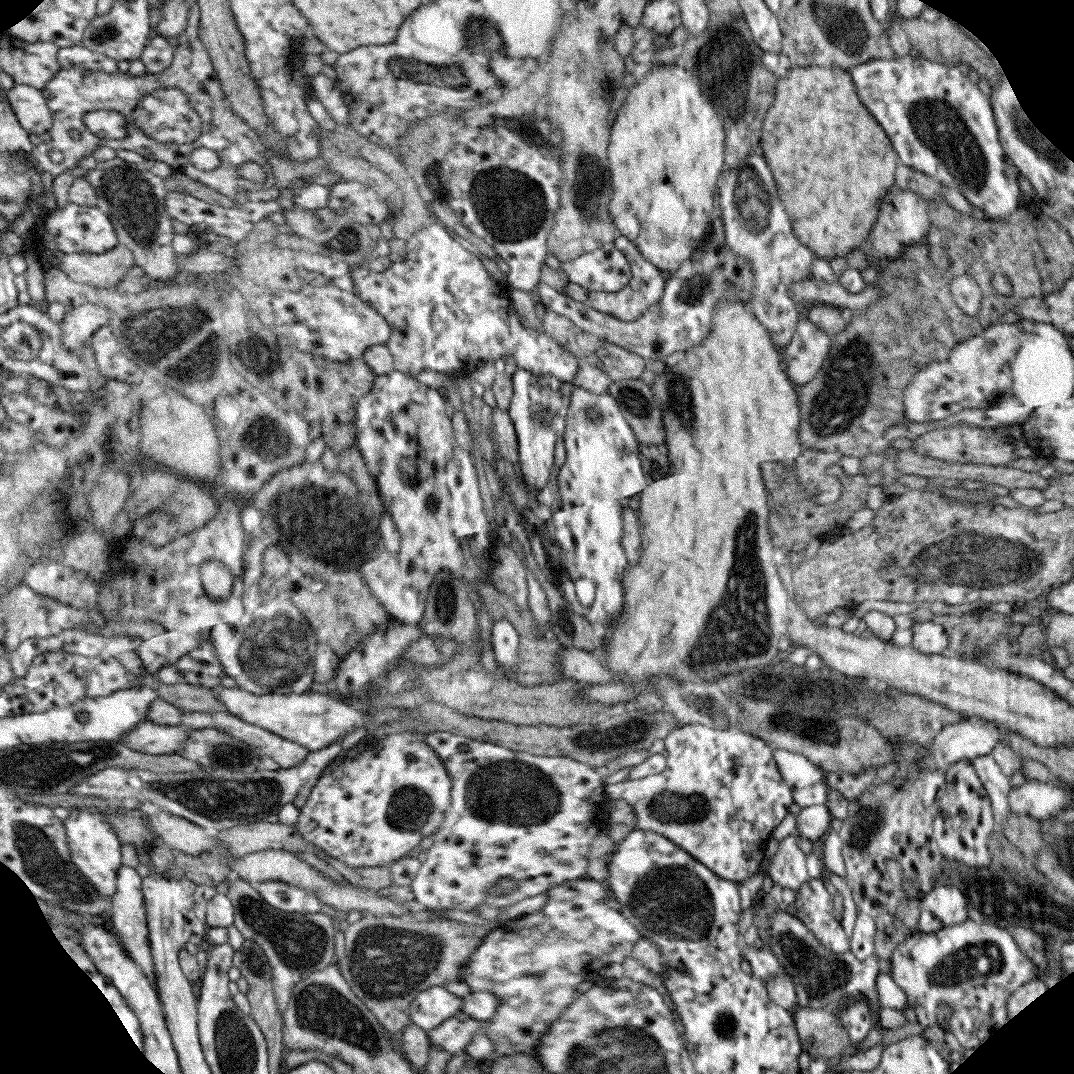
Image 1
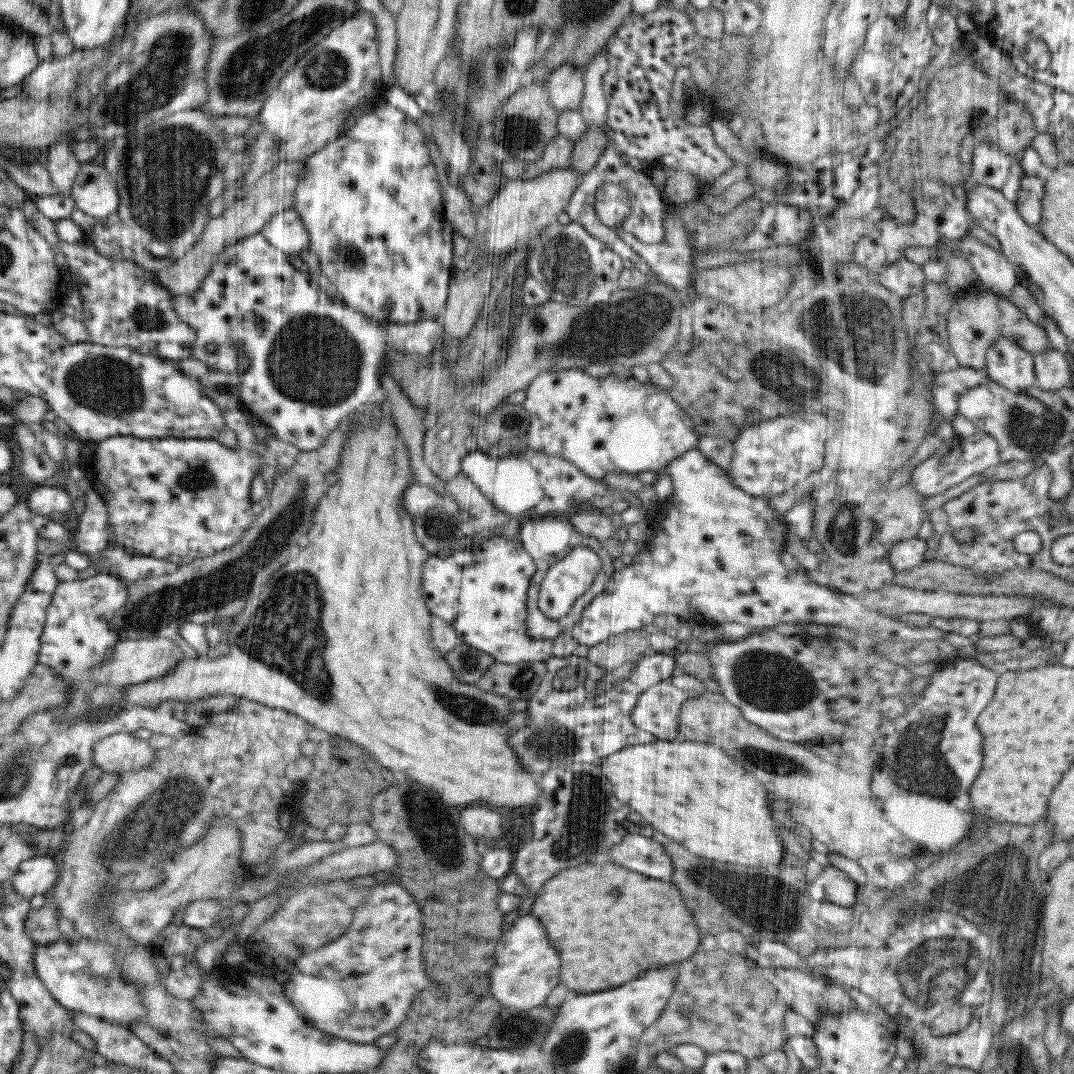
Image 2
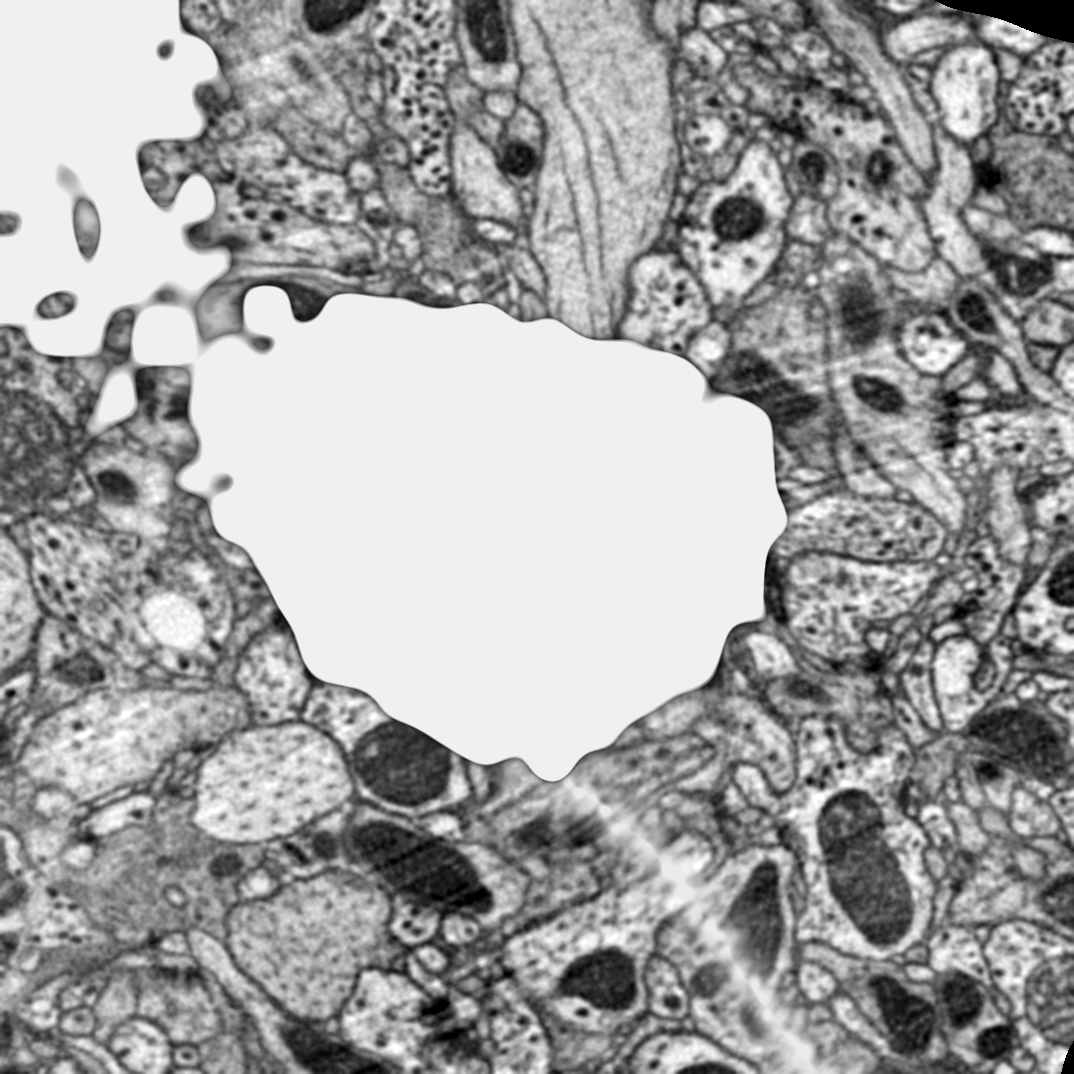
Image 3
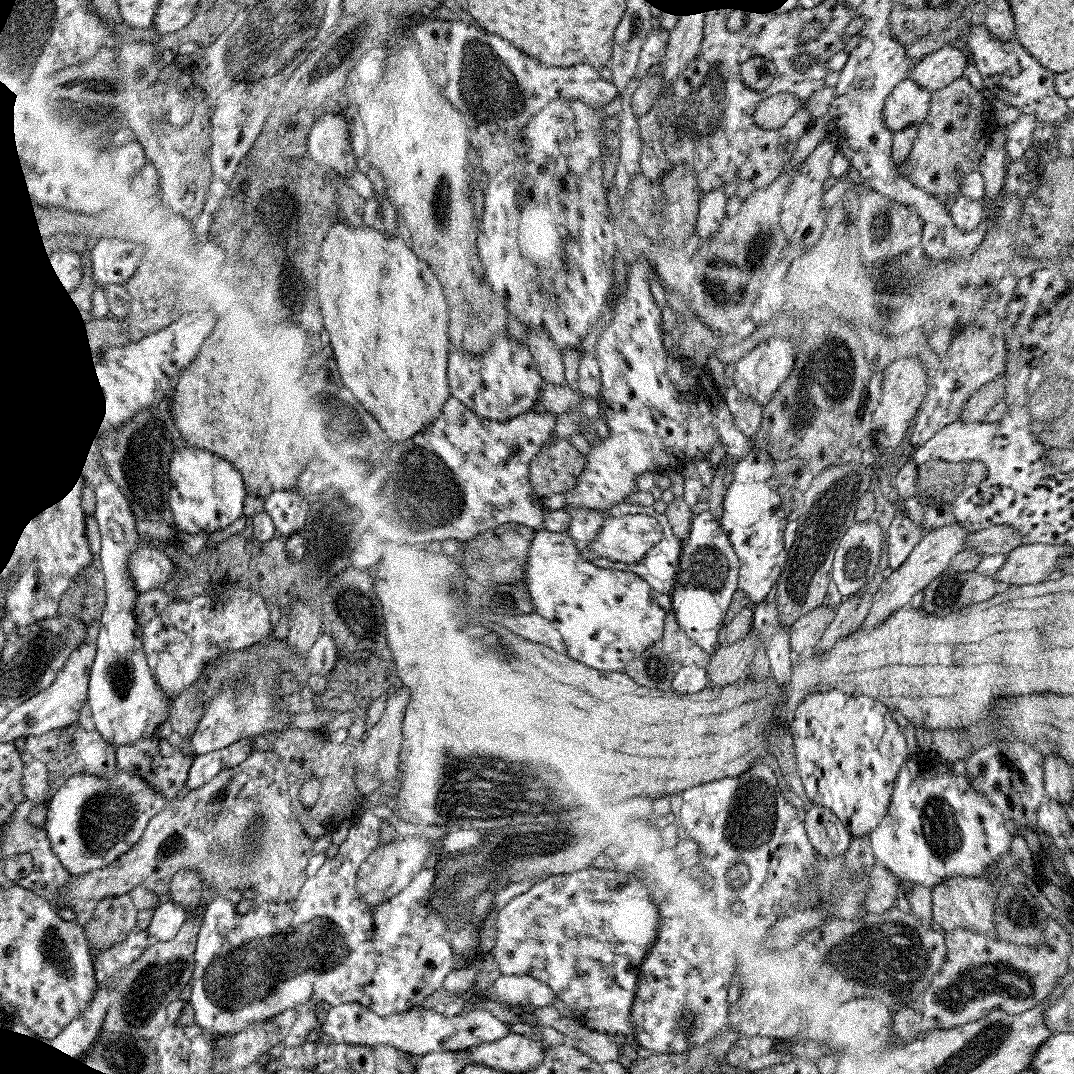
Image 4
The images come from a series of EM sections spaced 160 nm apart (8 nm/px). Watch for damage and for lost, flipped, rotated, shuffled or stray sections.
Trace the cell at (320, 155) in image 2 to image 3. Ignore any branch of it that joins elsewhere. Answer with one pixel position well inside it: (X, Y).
(664, 306)

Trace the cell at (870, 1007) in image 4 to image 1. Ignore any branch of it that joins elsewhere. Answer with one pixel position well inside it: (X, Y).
(434, 1006)

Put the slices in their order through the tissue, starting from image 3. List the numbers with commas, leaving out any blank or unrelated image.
3, 4, 2, 1

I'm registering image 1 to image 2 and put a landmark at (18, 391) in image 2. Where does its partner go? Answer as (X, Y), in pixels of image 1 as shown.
(736, 965)

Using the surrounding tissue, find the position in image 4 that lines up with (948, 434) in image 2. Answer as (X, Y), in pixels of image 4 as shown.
(835, 188)

